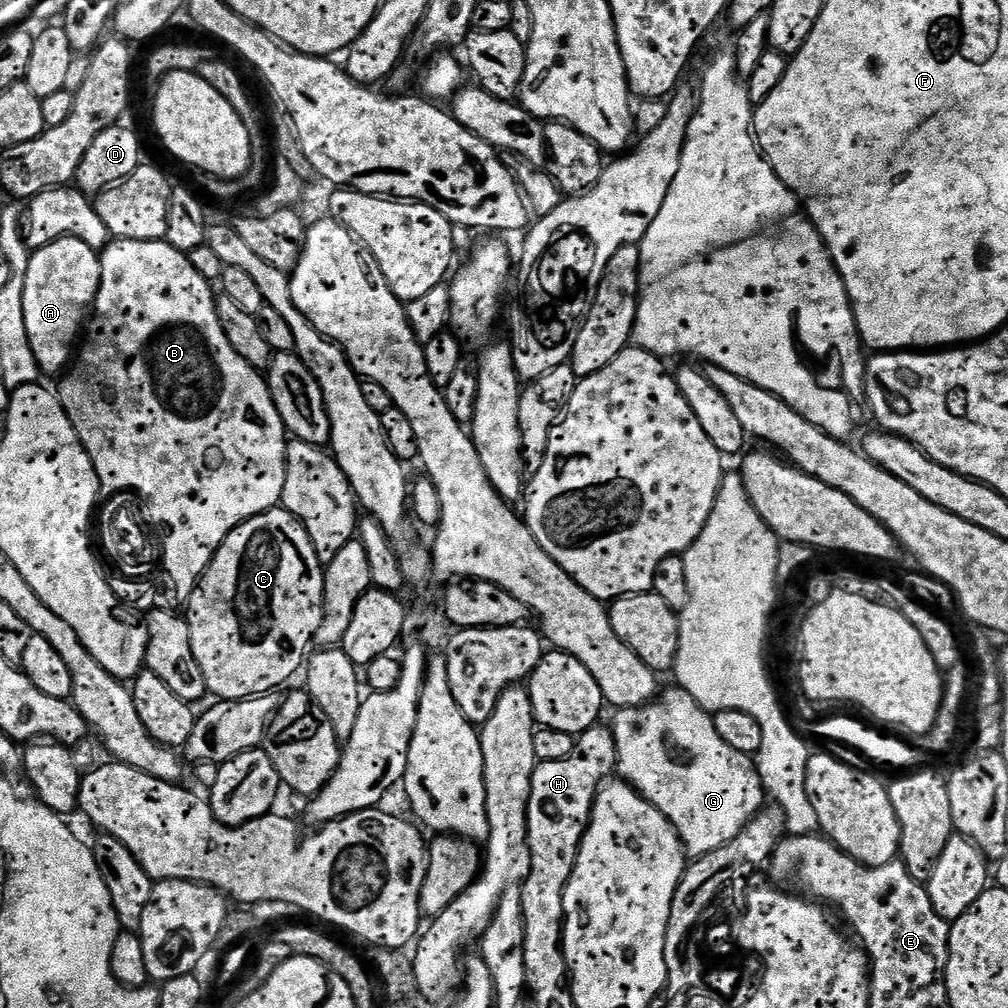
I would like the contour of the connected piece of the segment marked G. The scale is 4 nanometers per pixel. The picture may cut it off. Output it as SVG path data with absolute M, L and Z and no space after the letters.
M668 688L659 693L655 699L649 700L646 704L641 704L639 708L621 708L615 713L616 721L610 724L614 738L616 739L616 767L618 776L623 783L631 784L641 796L644 796L652 803L659 812L661 812L670 823L674 826L674 830L678 834L678 838L684 844L685 853L689 857L695 858L705 856L714 850L718 850L718 846L726 846L726 842L730 842L734 838L738 838L738 834L759 814L761 808L766 804L766 793L764 791L764 783L756 769L756 761L751 756L742 754L738 750L734 750L730 746L726 746L726 742L722 742L718 730L714 730L714 722L709 713L704 713L705 709L701 707L697 700L688 692L683 692L680 688Z

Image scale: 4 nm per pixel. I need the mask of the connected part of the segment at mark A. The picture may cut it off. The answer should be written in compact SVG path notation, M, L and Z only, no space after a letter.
M63 236L29 255L24 275L23 310L30 348L45 377L59 377L69 367L90 309L96 302L99 285L100 252L86 246L78 236Z

